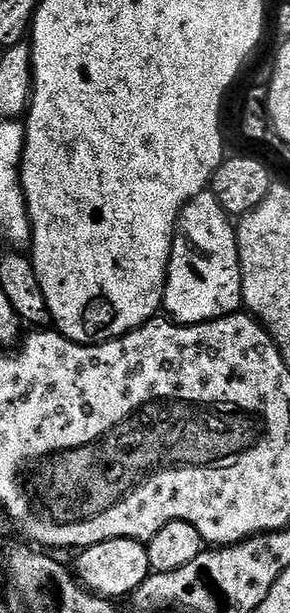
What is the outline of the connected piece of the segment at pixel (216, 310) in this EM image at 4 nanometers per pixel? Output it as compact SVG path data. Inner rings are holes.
M213 189L201 190L192 200L188 200L188 204L182 209L182 215L178 217L178 229L174 236L174 246L170 250L166 291L162 297L162 304L165 313L180 326L214 322L218 318L237 314L243 309L238 232L231 215L226 213L220 200L216 200Z

